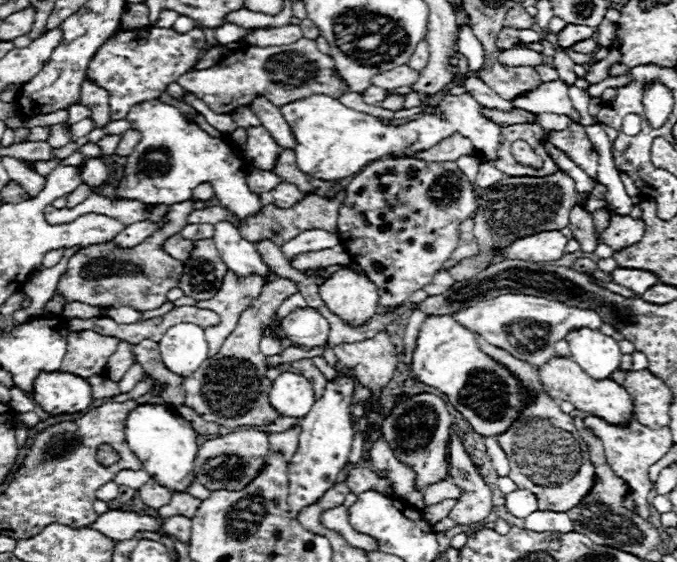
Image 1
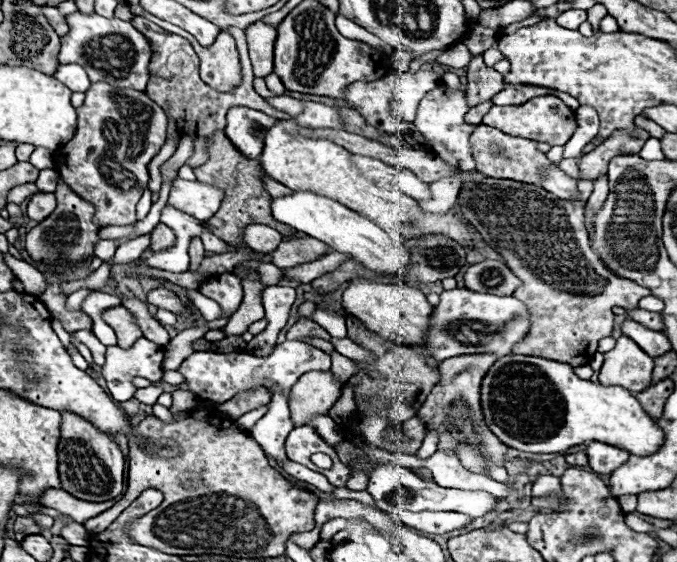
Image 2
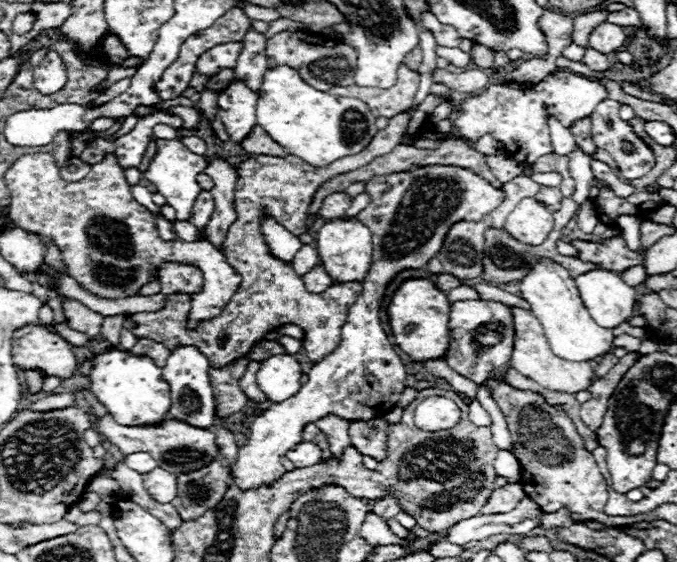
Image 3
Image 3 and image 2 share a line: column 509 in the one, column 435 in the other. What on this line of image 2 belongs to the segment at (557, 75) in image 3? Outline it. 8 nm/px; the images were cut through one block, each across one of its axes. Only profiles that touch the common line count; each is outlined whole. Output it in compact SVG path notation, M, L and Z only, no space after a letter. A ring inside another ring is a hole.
M440 84L438 88L430 90L418 104L418 110L416 110L416 120L414 124L418 126L418 130L430 140L430 146L432 146L432 152L446 160L448 164L454 164L462 170L474 170L476 168L476 162L472 158L472 150L470 150L470 134L474 132L476 126L472 124L466 124L464 122L464 114L468 112L468 104L466 104L466 92L460 88L460 90L454 90L454 88L448 88L444 84Z

